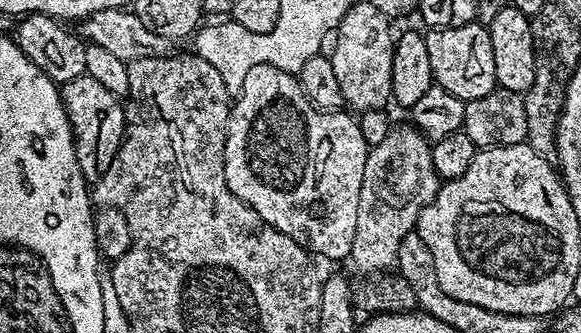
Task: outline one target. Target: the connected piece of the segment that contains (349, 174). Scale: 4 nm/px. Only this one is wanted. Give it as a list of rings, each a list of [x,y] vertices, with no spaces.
[[[259,65],[258,67],[250,67],[250,72],[246,74],[244,80],[244,87],[232,105],[232,114],[228,116],[224,174],[230,191],[234,191],[234,195],[238,195],[238,199],[242,199],[242,203],[250,206],[263,221],[270,223],[270,227],[282,231],[282,235],[290,235],[290,239],[294,239],[294,243],[298,243],[317,258],[329,257],[332,261],[340,261],[343,257],[345,260],[351,258],[352,255],[354,226],[358,223],[358,191],[362,191],[362,167],[366,167],[369,148],[366,139],[362,139],[359,120],[351,112],[325,113],[322,109],[314,108],[306,95],[306,91],[302,91],[299,76],[282,71],[276,65]]]

